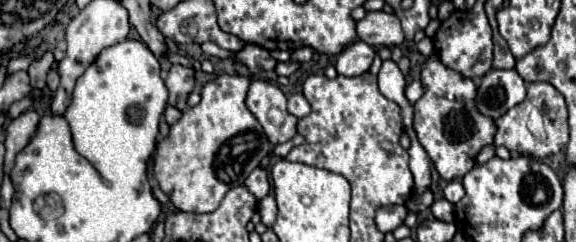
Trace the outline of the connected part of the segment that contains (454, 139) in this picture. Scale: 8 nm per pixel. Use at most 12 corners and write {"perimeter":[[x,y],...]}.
{"perimeter":[[430,56],[414,130],[444,180],[494,144],[476,84]]}

